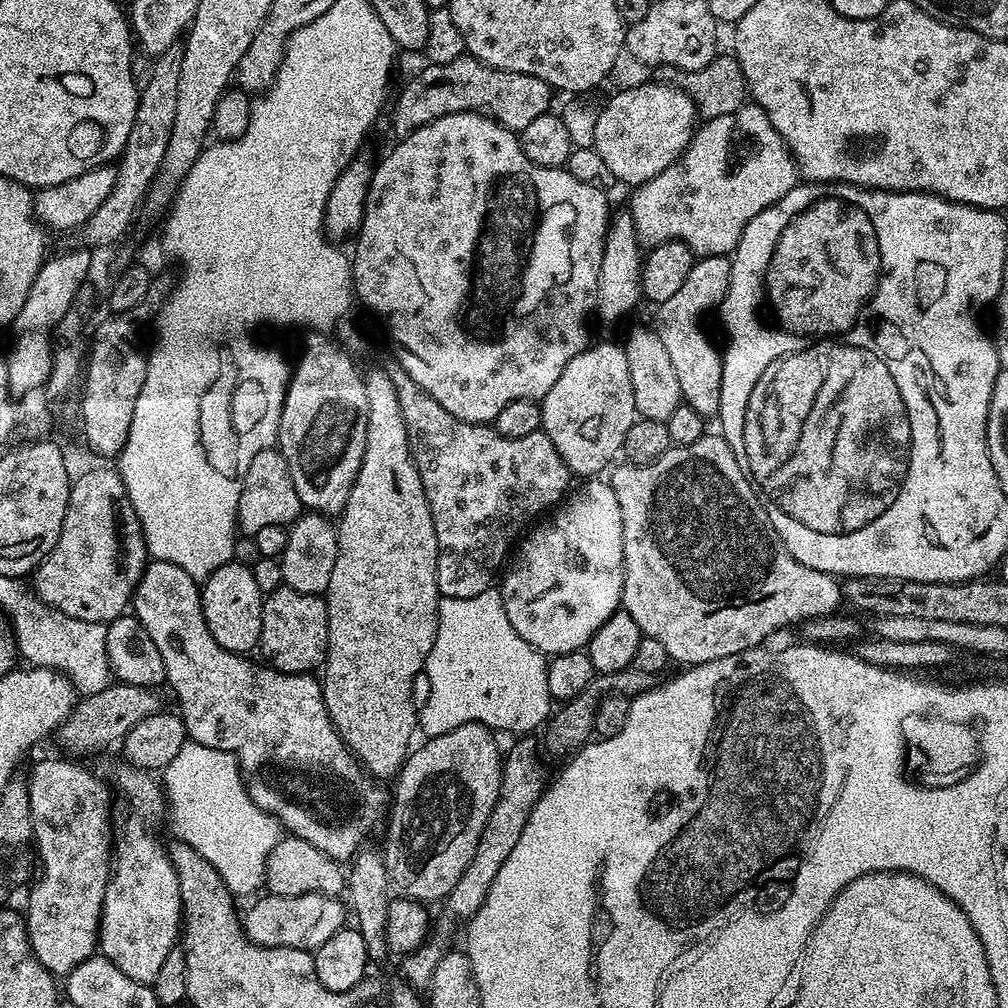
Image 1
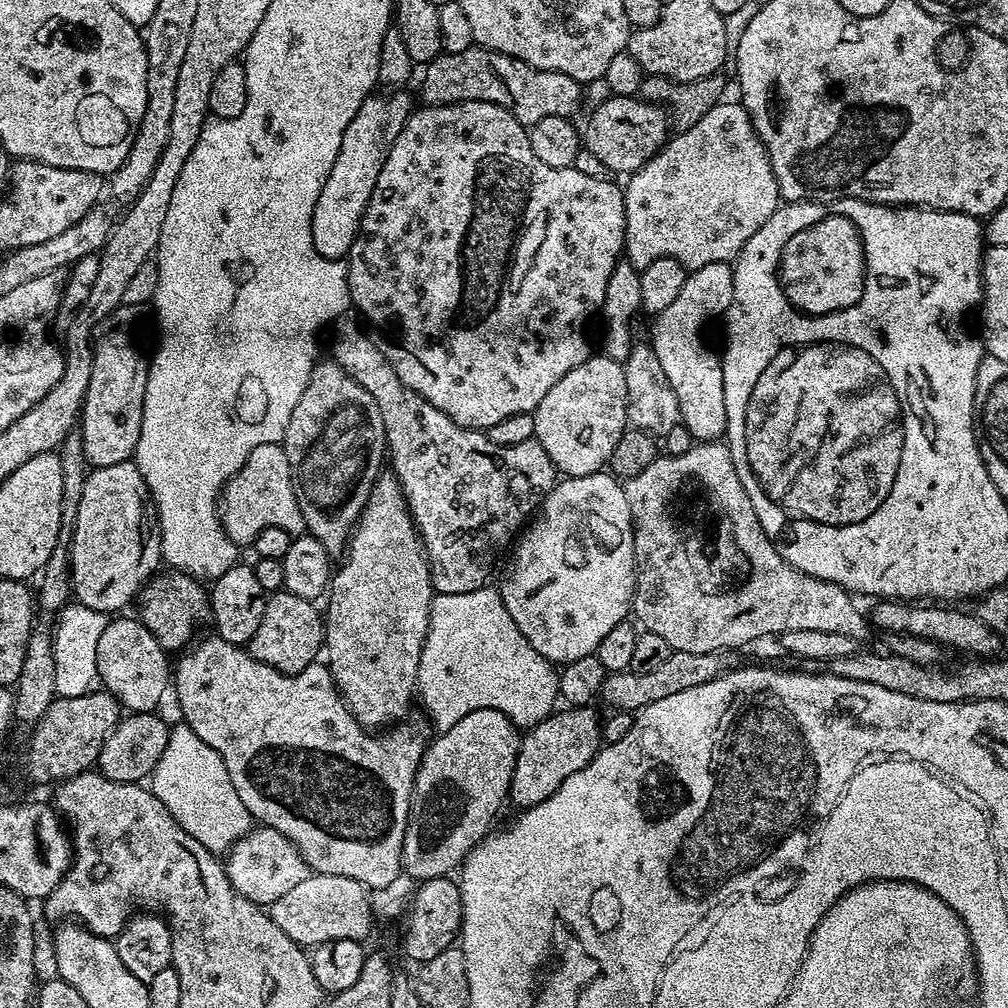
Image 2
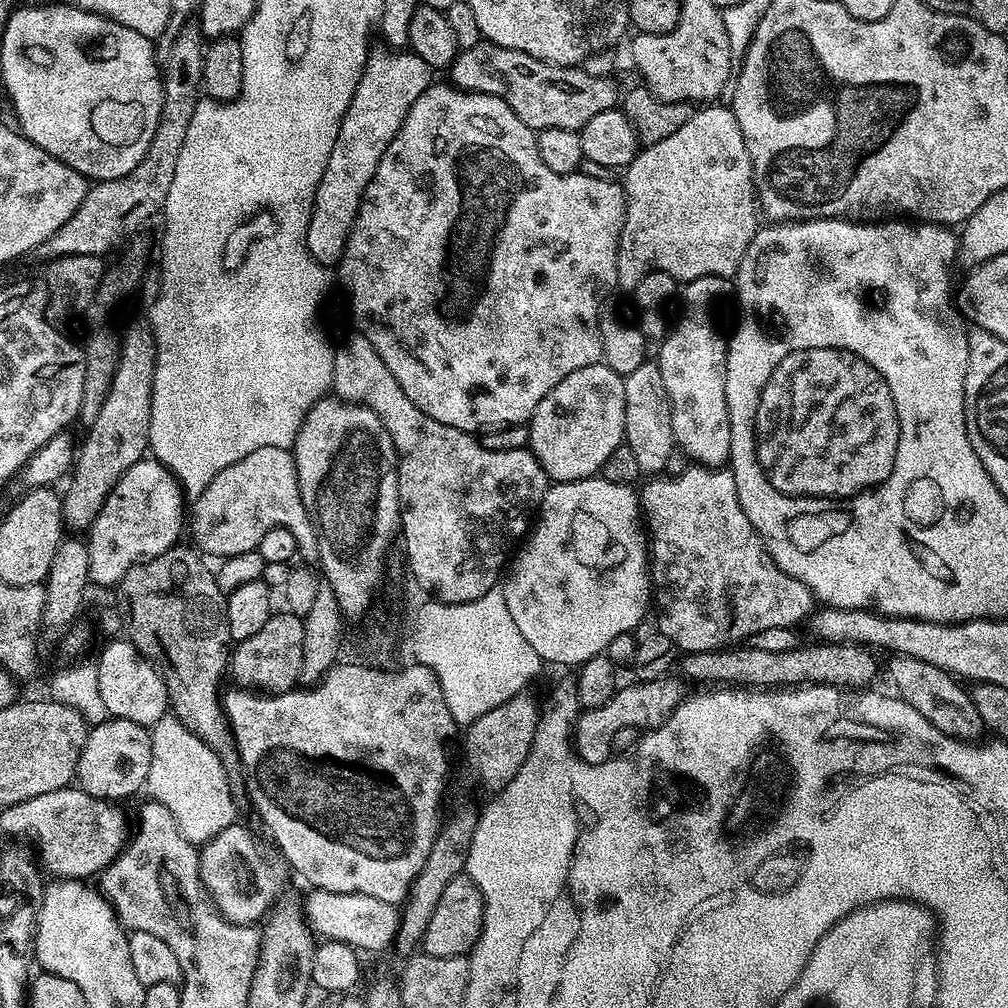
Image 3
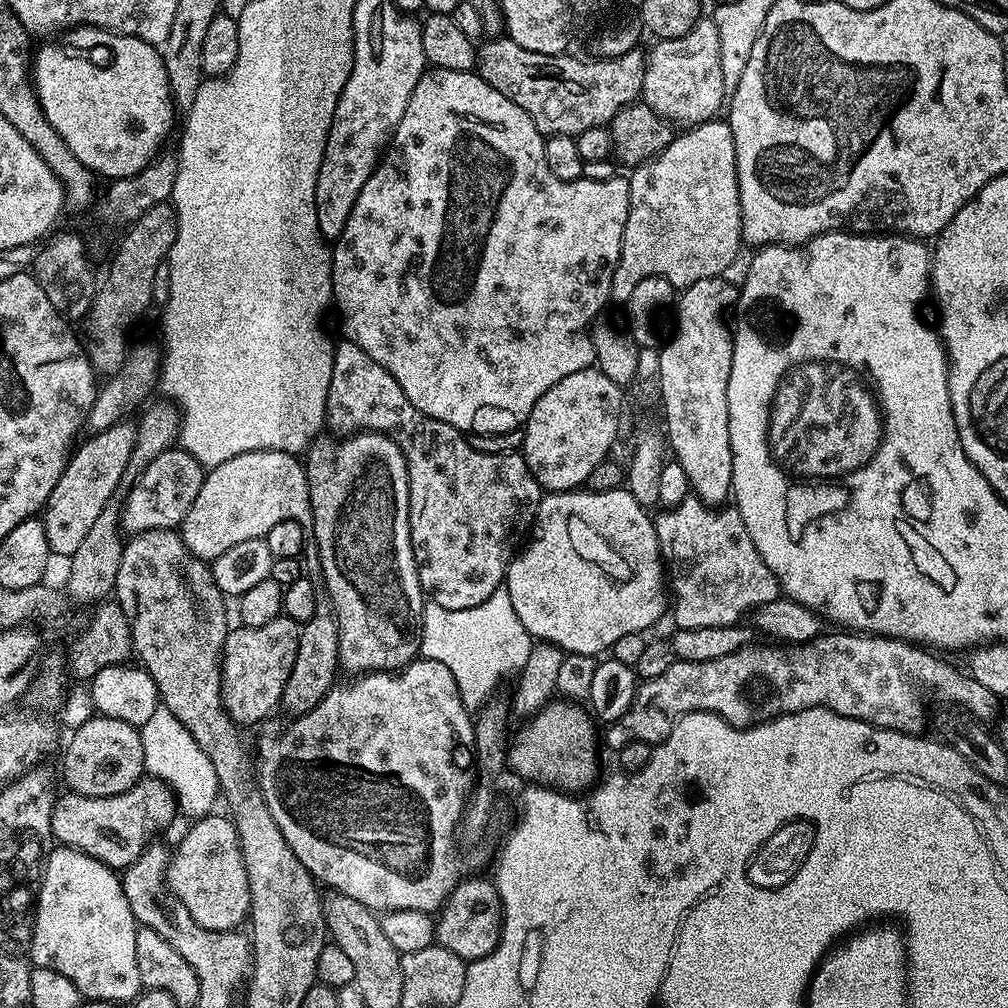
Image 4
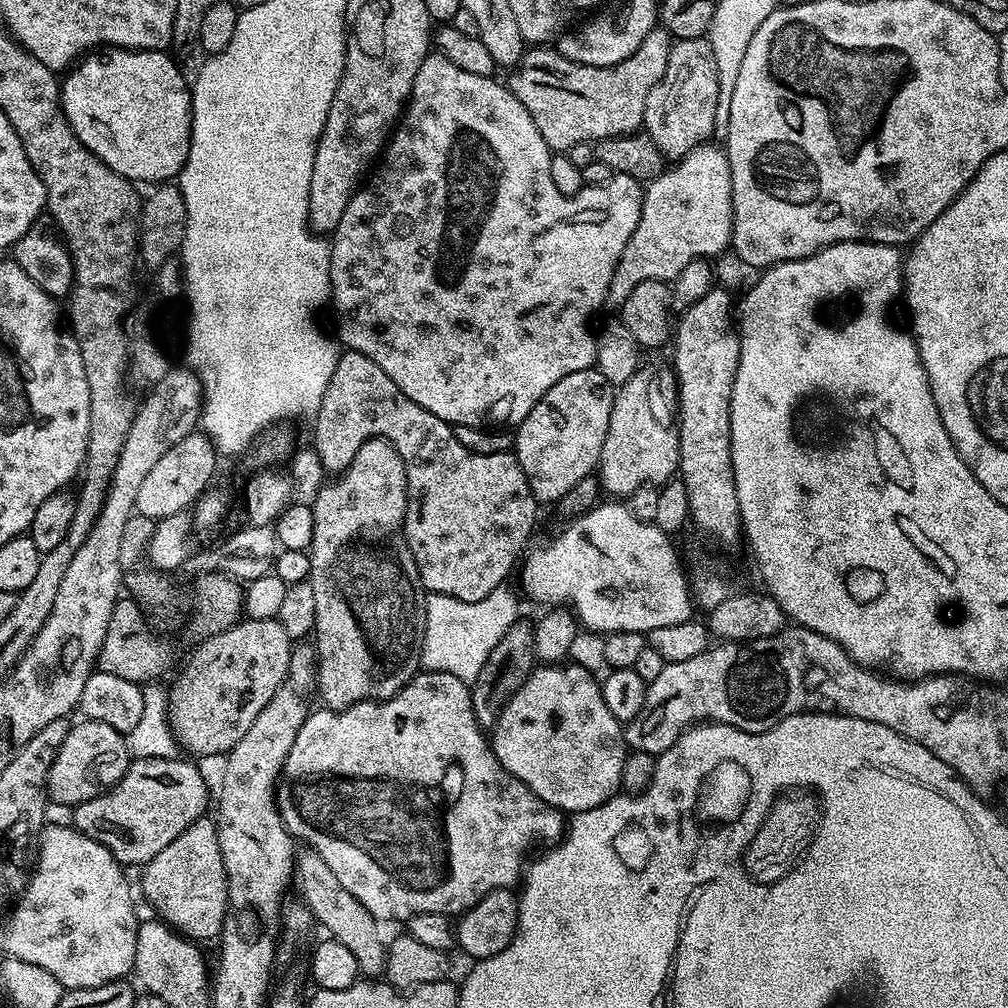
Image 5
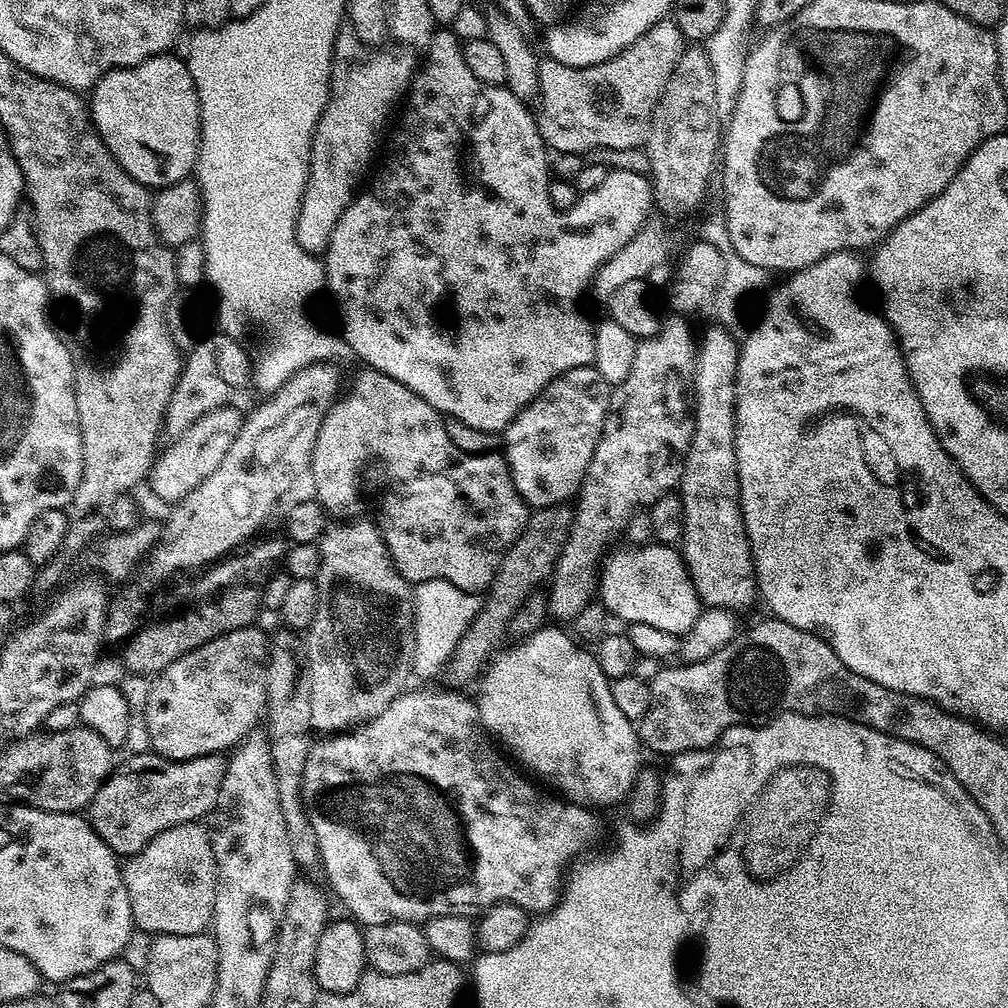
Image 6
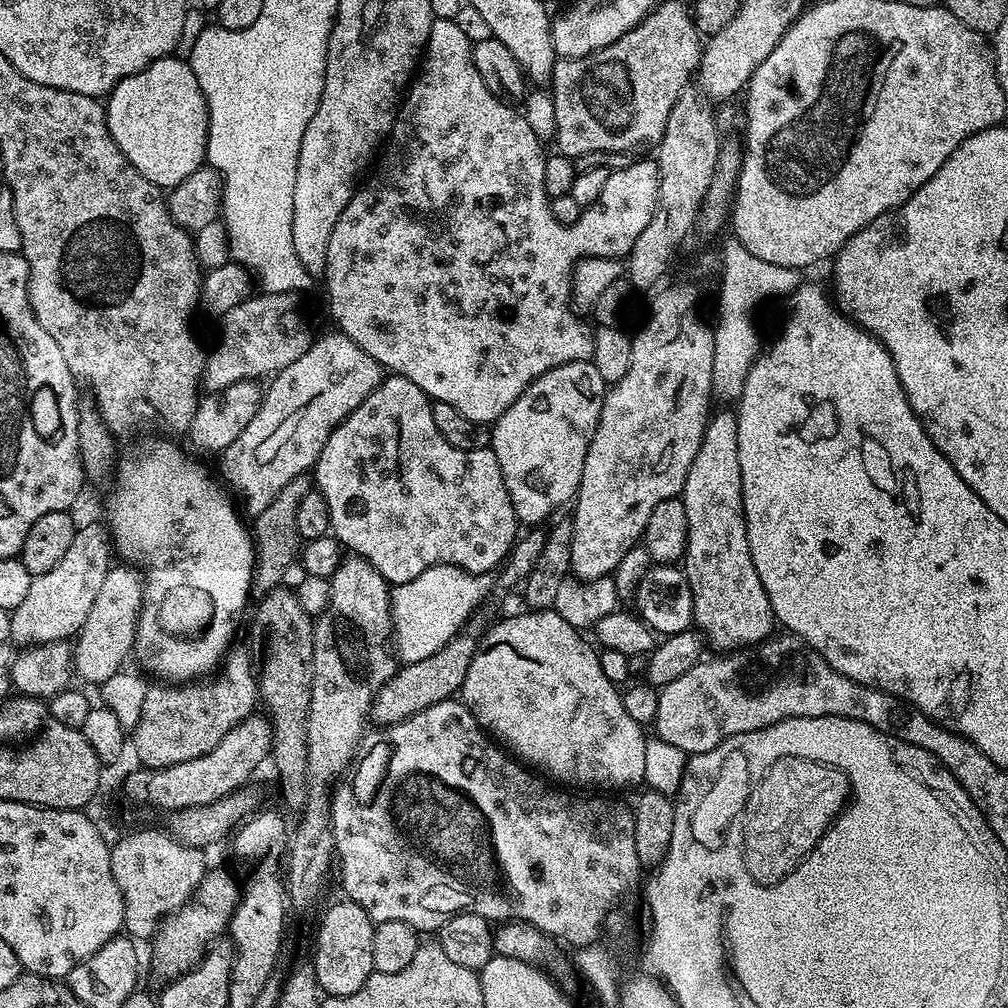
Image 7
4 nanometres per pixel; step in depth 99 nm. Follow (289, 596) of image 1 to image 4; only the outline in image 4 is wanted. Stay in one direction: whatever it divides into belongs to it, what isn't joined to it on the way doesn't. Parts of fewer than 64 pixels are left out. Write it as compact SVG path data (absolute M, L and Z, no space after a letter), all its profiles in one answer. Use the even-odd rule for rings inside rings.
M281 614L266 626L236 626L229 631L220 655L220 693L229 718L237 726L256 724L281 707L286 678L294 670L294 654L298 654L300 630L301 625Z

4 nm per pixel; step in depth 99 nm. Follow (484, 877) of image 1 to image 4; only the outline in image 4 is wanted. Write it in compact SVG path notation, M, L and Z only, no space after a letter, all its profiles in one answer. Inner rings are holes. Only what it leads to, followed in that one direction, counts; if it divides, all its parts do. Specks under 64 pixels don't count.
M836 630L836 633L833 636L828 636L829 634L821 634L816 637L815 640L811 640L809 644L797 644L792 647L788 646L772 646L776 648L756 648L757 646L749 646L747 648L739 648L734 654L726 654L726 658L714 658L714 662L686 662L685 660L677 660L675 659L673 664L670 666L668 670L663 671L658 678L654 678L653 680L643 681L636 689L636 697L634 698L634 702L630 706L630 710L627 714L623 716L622 719L617 720L614 725L614 731L617 732L621 737L619 738L621 741L627 742L629 740L641 740L642 742L646 742L647 744L651 744L653 746L660 743L661 740L664 740L670 734L670 730L672 729L673 724L676 723L679 717L685 716L687 712L712 712L715 716L720 716L726 723L733 724L735 728L751 728L754 724L763 724L766 720L772 720L775 716L784 716L788 712L801 712L802 710L806 710L807 708L829 708L831 712L836 712L839 716L845 716L846 718L850 718L851 720L865 720L866 723L874 725L876 728L889 728L890 730L894 730L895 732L911 732L913 734L920 734L925 731L924 729L924 700L920 697L920 692L916 689L916 684L920 688L925 688L928 692L933 692L936 696L942 696L946 700L957 700L958 703L961 704L962 707L965 708L965 713L971 714L975 719L981 722L988 722L988 719L991 718L992 715L996 712L996 704L998 705L998 698L993 694L990 690L986 690L986 686L982 686L982 682L978 682L969 674L967 671L959 672L958 669L955 668L952 664L947 664L944 660L939 660L939 655L933 654L931 651L925 650L923 647L917 646L907 640L894 640L887 636L873 636L871 634L853 634L848 630Z

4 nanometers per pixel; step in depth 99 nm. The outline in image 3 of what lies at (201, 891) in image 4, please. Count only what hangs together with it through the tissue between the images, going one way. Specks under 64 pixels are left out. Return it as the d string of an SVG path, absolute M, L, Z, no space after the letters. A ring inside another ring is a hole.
M234 822L200 848L200 877L220 915L235 924L255 925L281 897L290 869L283 856L267 856L248 828Z

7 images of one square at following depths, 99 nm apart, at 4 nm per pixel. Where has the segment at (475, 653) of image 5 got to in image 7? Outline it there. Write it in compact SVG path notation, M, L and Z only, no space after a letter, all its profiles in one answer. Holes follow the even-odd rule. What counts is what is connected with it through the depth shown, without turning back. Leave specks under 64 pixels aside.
M439 564L430 570L426 570L422 574L418 574L418 578L414 578L405 584L397 584L391 589L392 593L392 635L394 637L394 652L404 664L413 664L414 662L422 662L422 658L430 658L438 650L442 650L442 646L452 643L453 638L467 625L468 621L473 619L476 607L483 602L488 596L488 591L493 591L494 576L492 572L467 572L465 568L455 568L449 564Z

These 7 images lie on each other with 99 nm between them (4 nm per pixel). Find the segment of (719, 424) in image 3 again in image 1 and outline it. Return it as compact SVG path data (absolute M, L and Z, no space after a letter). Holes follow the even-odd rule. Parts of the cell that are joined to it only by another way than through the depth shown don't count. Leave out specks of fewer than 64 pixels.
M728 256L699 257L686 277L686 283L655 309L654 327L670 353L670 363L674 365L683 403L694 406L694 410L706 418L715 417L720 410L724 357L721 349L717 345L715 348L711 338L704 333L704 315L711 308L713 311L723 304L731 273L732 261Z

